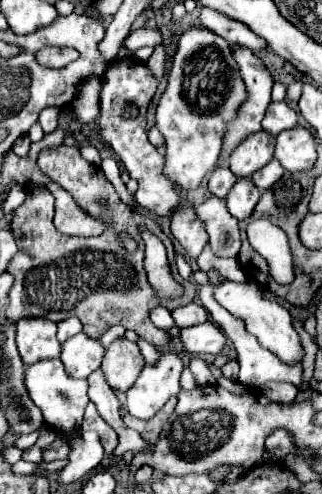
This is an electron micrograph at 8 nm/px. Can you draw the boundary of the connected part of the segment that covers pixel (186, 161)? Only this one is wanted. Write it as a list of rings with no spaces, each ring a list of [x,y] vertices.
[[[189,28],[181,34],[169,82],[157,104],[157,128],[165,136],[165,172],[183,190],[195,190],[217,166],[223,150],[223,134],[239,104],[247,100],[247,90],[239,74],[229,44],[207,28]]]

